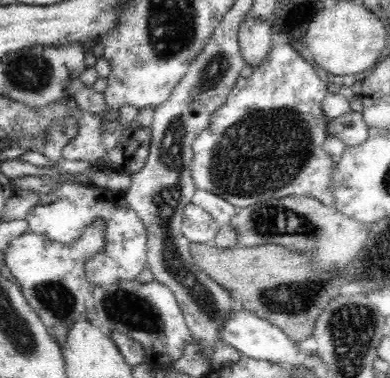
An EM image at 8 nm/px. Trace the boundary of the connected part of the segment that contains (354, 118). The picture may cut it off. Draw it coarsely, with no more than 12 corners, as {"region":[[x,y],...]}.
{"region":[[353,110],[328,119],[328,136],[347,147],[362,143],[368,128]]}

